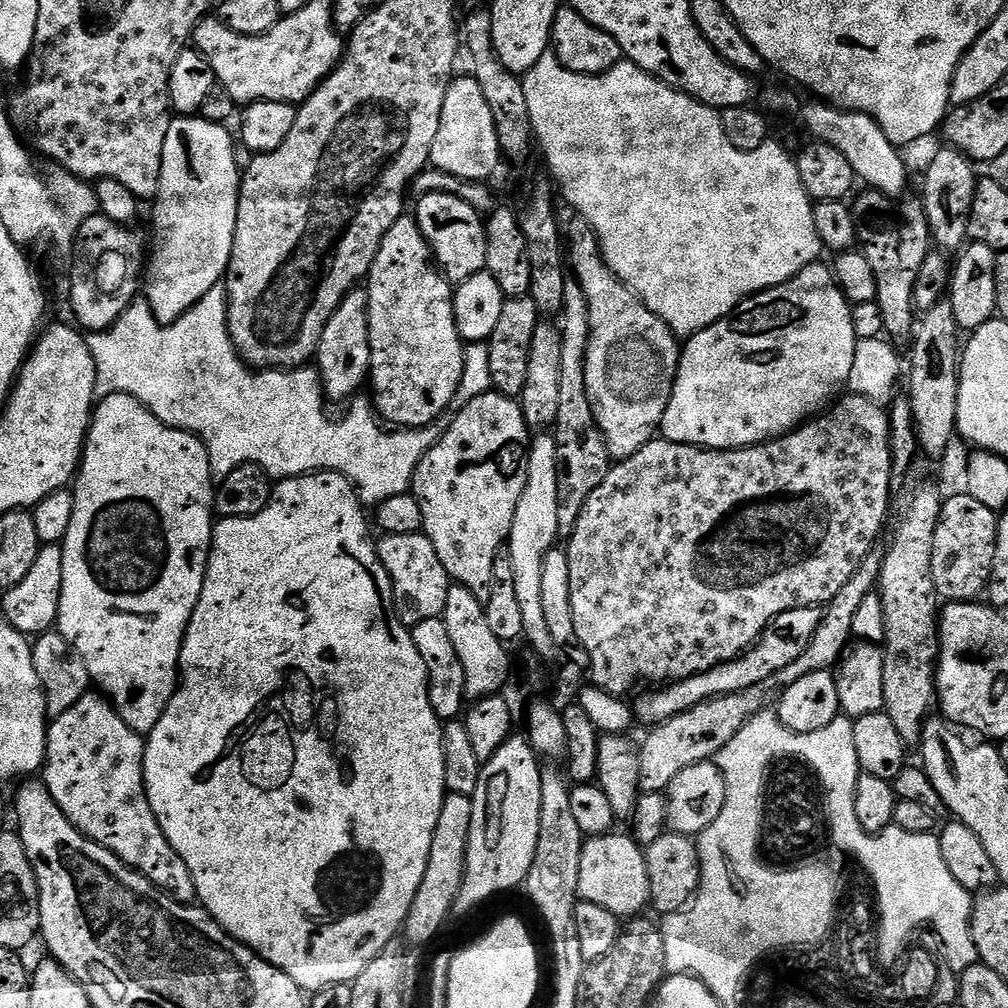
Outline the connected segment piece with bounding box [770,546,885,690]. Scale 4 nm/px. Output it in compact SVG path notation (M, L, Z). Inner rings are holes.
M880 546L872 548L870 554L866 554L866 558L862 560L862 566L858 566L858 570L852 575L850 582L846 582L846 586L842 586L842 590L838 590L836 597L828 601L824 608L822 622L812 636L811 642L806 646L806 650L794 662L790 662L790 666L786 666L772 677L771 687L776 687L776 690L786 689L794 682L798 682L800 678L806 678L806 674L827 672L835 669L841 663L842 657L849 647L848 640L853 639L854 614L858 611L858 606L862 606L862 598L871 596L877 591L880 571L884 565L884 554L885 549Z

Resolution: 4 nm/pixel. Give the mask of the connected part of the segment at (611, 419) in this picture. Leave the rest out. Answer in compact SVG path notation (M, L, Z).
M578 214L566 224L566 254L570 259L570 268L574 279L582 286L586 294L586 304L590 306L590 346L586 352L586 394L598 422L598 430L606 438L608 455L619 462L638 454L657 435L666 406L674 394L674 382L680 369L681 341L671 326L658 314L646 307L639 296L621 282L608 268L594 226Z

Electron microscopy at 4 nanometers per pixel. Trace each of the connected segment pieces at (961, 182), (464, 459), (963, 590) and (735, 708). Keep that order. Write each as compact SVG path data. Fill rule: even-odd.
M951 146L944 149L933 158L924 172L924 213L928 219L928 230L935 247L940 250L960 250L969 239L970 206L974 206L976 181L973 161L963 152Z
M495 390L482 394L470 402L466 402L459 410L461 412L449 422L448 429L446 427L443 429L440 439L425 454L422 462L418 462L418 466L414 470L414 478L412 479L410 491L412 497L418 502L418 506L422 506L422 522L424 523L422 531L425 536L430 538L430 542L434 542L434 550L438 554L438 559L442 561L442 566L446 570L449 581L452 584L462 585L466 590L473 592L479 600L486 602L490 598L490 586L494 578L494 562L501 555L502 549L508 543L508 535L514 526L514 510L518 510L518 498L522 498L522 490L526 490L528 449L532 446L534 436L526 422L524 410L520 406L519 399L504 396Z
M967 494L952 496L940 505L938 526L934 530L932 573L937 597L944 602L972 602L985 595L988 579L992 577L998 512L984 506Z
M756 684L744 692L734 692L730 696L715 696L704 704L694 706L665 724L655 725L652 732L640 744L640 757L642 758L642 778L640 791L664 792L686 770L686 766L700 764L704 760L712 760L720 751L746 726L753 716L765 711L768 700L767 687Z

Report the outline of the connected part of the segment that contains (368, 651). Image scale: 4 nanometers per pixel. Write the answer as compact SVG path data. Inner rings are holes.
M309 472L306 476L290 476L281 479L272 489L272 500L262 510L246 518L230 518L229 516L217 519L212 529L212 552L208 555L208 569L204 575L204 589L198 598L198 606L188 623L184 635L184 645L180 651L180 666L178 669L178 683L172 701L162 714L158 726L147 733L144 745L144 789L150 802L150 810L154 810L154 818L162 826L162 834L174 846L174 850L186 862L190 874L194 878L196 895L204 911L223 926L224 931L230 933L240 944L251 948L257 956L270 962L278 970L290 974L294 982L304 989L305 993L317 992L331 984L352 984L362 974L366 966L385 950L385 946L398 936L404 927L404 920L408 916L410 906L414 902L414 894L418 894L418 886L422 886L422 874L426 874L426 862L430 858L430 842L434 842L434 826L438 826L438 814L442 814L442 802L446 795L446 762L442 750L444 737L444 724L438 718L434 706L430 702L428 689L428 671L426 662L418 654L412 641L412 634L405 628L396 613L396 599L390 578L386 574L386 566L382 566L380 555L376 552L377 541L372 540L368 533L370 520L364 517L365 505L361 504L360 496L356 493L352 483L340 472ZM332 872L336 876L348 876L340 884L341 896L332 896Z

